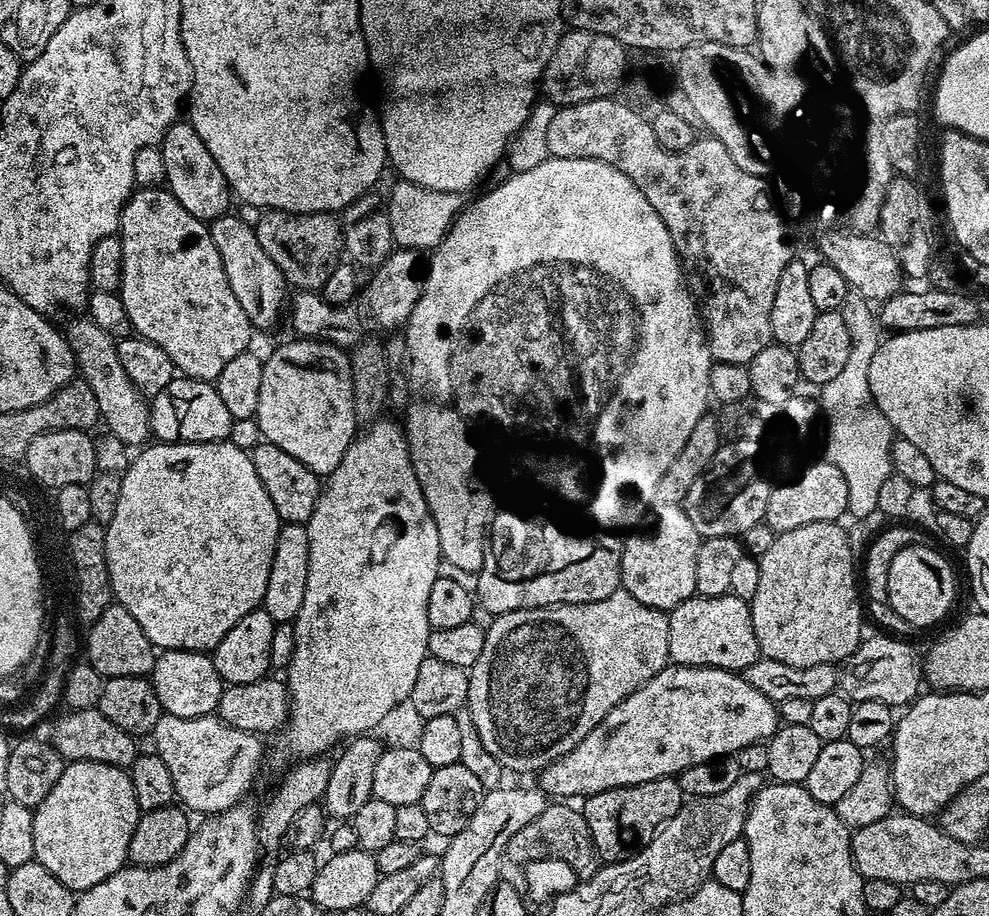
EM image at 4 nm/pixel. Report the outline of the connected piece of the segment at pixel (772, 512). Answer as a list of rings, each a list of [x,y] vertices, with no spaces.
[[[817,462],[807,467],[802,475],[805,476],[792,481],[790,484],[777,483],[770,494],[770,502],[766,502],[763,523],[777,534],[798,530],[800,526],[810,526],[816,522],[836,522],[841,519],[840,515],[845,515],[848,512],[848,486],[846,478],[842,478],[842,470],[838,470],[838,466],[827,462]]]

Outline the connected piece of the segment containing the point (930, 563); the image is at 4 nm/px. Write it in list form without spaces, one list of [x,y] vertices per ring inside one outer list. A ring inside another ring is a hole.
[[[923,542],[911,544],[898,550],[890,568],[890,590],[888,605],[913,629],[932,628],[948,616],[956,604],[956,572],[952,564],[936,548],[927,548]]]

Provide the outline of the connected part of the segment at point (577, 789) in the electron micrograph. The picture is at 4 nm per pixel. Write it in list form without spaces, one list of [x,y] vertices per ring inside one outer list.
[[[669,666],[646,682],[634,694],[627,696],[570,754],[555,760],[538,776],[541,792],[552,798],[587,798],[602,790],[634,786],[667,776],[676,778],[690,766],[707,760],[735,756],[738,750],[751,744],[771,740],[778,727],[777,705],[764,694],[754,690],[743,675],[727,672],[724,668],[685,668]]]

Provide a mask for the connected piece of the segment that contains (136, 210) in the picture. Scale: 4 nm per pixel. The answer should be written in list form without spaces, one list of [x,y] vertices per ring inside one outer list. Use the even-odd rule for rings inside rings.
[[[167,187],[136,188],[120,211],[118,235],[122,248],[118,295],[135,335],[161,348],[177,373],[194,380],[216,381],[232,359],[249,351],[254,329],[246,318],[246,310],[238,306],[230,282],[226,282],[226,270],[222,270],[222,258],[218,258],[209,225],[194,218],[194,214],[186,214]]]

